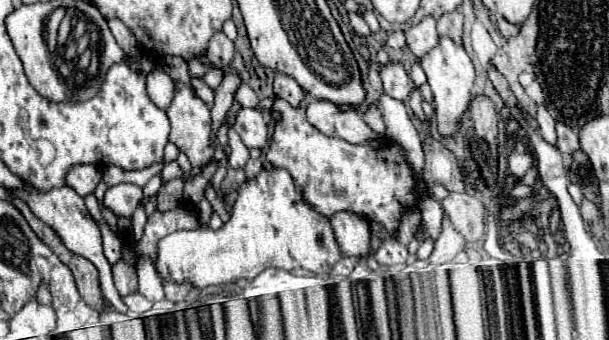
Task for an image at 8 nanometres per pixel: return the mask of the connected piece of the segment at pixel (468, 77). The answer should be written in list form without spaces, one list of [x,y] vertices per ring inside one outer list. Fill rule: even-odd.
[[[441,37],[439,45],[421,59],[421,67],[427,75],[427,81],[433,91],[433,103],[435,103],[435,111],[437,111],[437,129],[441,135],[451,137],[457,131],[461,115],[467,111],[467,107],[471,103],[471,89],[473,89],[473,81],[475,81],[473,63],[471,63],[469,55],[465,53],[463,45],[453,43],[453,39],[449,39],[449,37]]]

